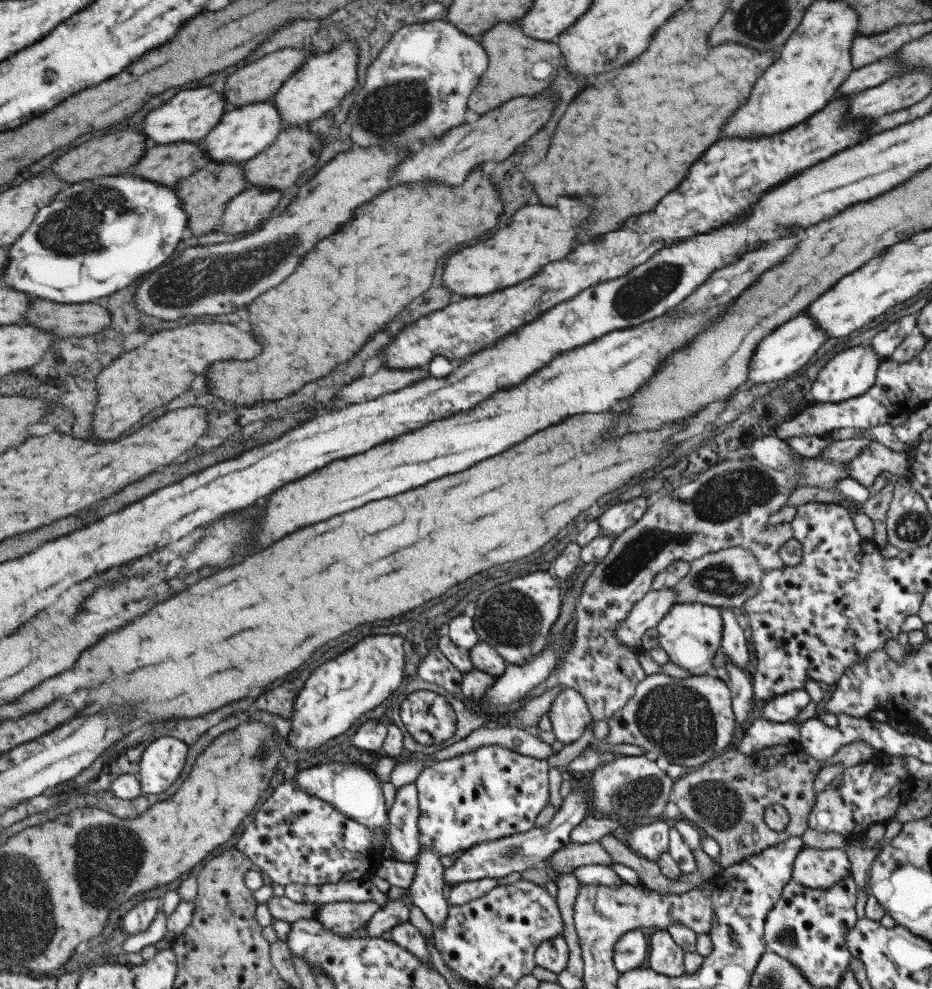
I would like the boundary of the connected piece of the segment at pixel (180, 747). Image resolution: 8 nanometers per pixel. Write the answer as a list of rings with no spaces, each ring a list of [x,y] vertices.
[[[169,736],[148,744],[138,762],[140,792],[160,794],[169,790],[167,786],[175,782],[185,764],[185,752],[187,745]]]

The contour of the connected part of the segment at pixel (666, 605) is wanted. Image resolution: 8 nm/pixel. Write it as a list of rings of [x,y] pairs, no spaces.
[[[669,589],[650,590],[645,593],[633,604],[625,621],[616,628],[615,636],[618,641],[632,649],[638,648],[642,633],[651,627],[657,627],[663,616],[674,605],[675,597],[676,593]]]

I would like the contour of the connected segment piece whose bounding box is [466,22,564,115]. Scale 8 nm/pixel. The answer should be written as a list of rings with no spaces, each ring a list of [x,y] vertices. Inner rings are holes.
[[[514,22],[495,23],[478,38],[487,55],[487,67],[479,79],[478,86],[475,86],[469,95],[466,108],[479,115],[497,108],[512,98],[541,94],[552,85],[552,79],[559,72],[559,68],[564,67],[563,55],[555,41],[531,38],[523,34],[521,27]],[[539,61],[545,61],[553,68],[547,79],[537,80],[530,74],[533,64]]]

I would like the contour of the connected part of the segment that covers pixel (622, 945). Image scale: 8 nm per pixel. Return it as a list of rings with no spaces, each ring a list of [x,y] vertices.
[[[640,929],[622,934],[613,947],[612,963],[620,973],[637,969],[647,956],[647,942]]]

